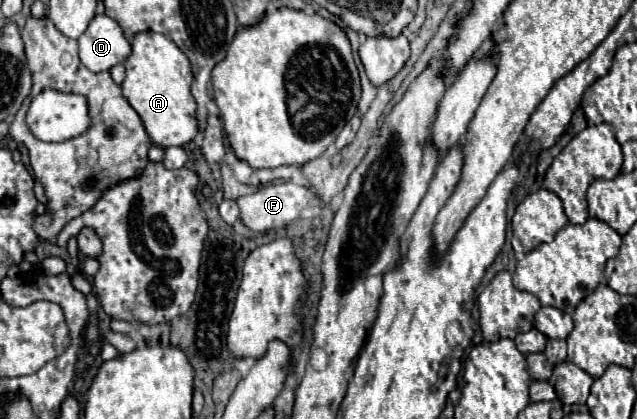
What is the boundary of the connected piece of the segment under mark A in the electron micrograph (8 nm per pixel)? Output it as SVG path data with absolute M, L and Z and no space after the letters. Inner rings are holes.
M146 31L132 39L132 55L124 65L126 79L122 83L122 93L140 115L152 143L162 149L190 143L200 129L196 119L196 99L190 93L192 69L188 57L168 37Z

